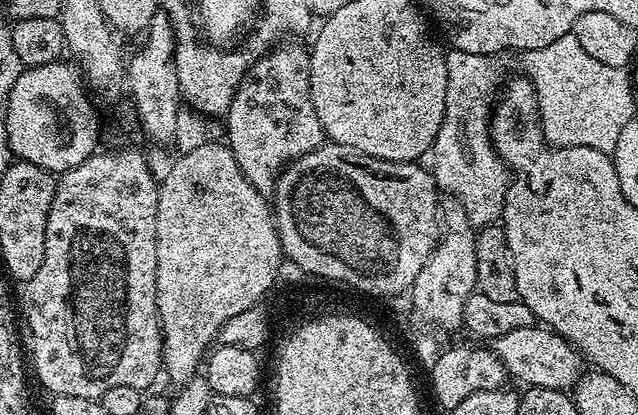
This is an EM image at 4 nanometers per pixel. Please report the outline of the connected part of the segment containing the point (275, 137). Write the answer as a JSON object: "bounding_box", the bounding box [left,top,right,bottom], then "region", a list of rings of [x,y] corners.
{"bounding_box":[224,48,322,196],"region":[[[303,48],[295,58],[286,50],[274,50],[267,58],[251,65],[248,77],[239,85],[224,116],[224,138],[236,156],[236,164],[240,164],[240,172],[244,172],[252,188],[259,190],[263,196],[273,195],[278,176],[287,164],[322,145],[322,125],[316,116],[316,104],[312,104],[309,49]]]}

